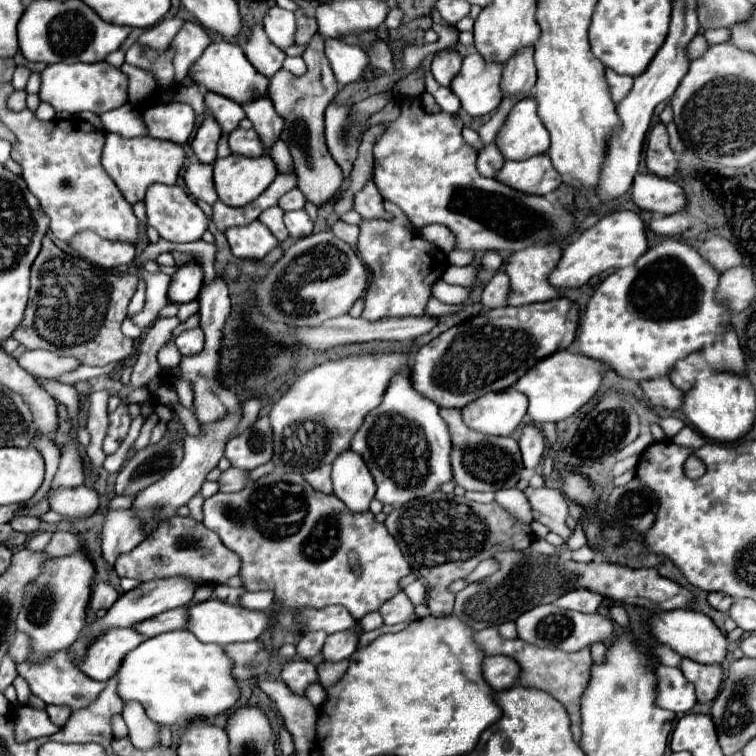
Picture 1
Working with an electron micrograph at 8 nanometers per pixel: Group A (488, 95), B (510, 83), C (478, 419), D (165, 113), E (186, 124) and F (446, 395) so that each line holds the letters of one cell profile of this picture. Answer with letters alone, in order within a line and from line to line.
A
B
C
D E
F

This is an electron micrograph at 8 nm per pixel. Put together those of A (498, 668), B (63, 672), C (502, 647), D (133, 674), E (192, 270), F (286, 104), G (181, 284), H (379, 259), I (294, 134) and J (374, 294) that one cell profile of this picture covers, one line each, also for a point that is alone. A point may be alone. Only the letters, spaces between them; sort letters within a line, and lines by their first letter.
A
B
C
D
E G
F I
H J

